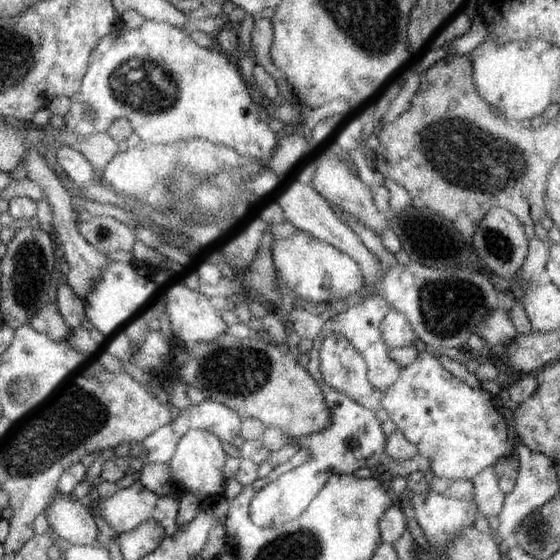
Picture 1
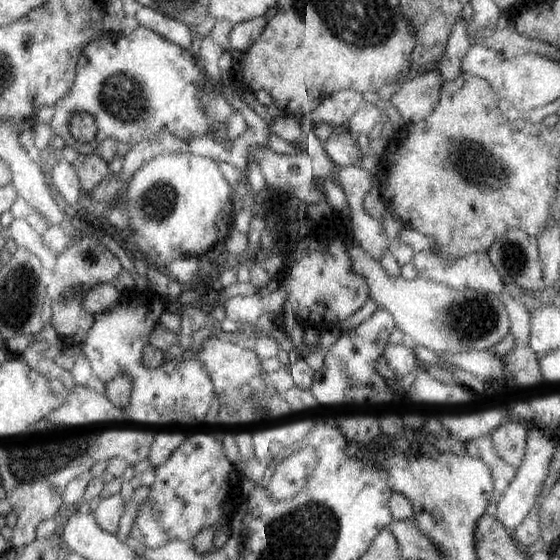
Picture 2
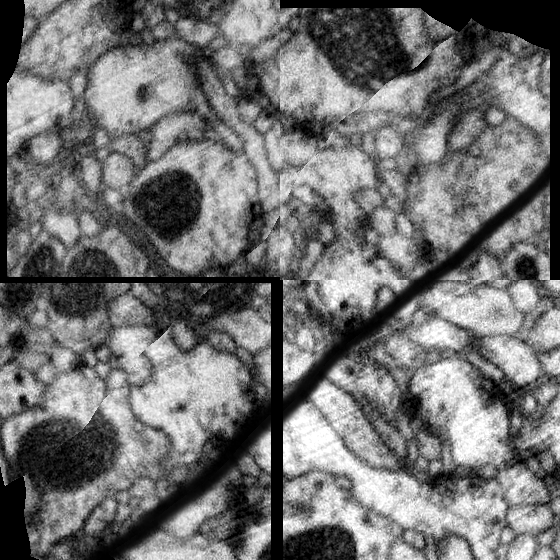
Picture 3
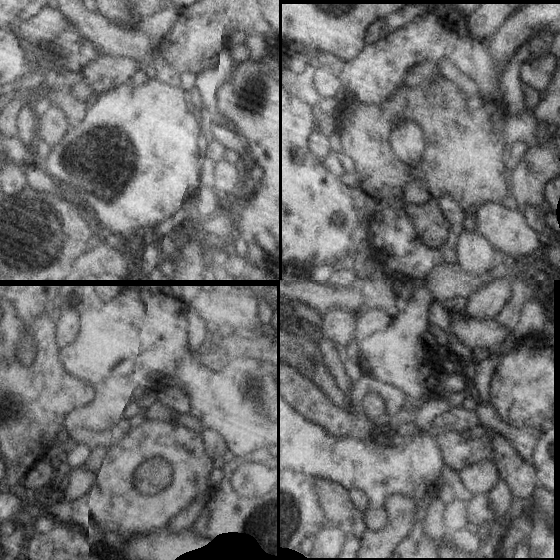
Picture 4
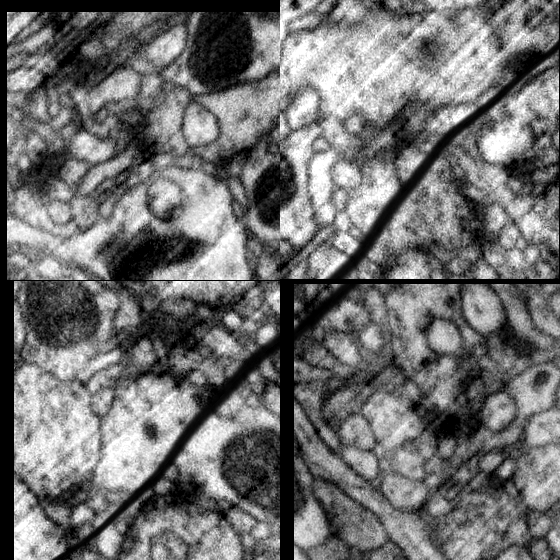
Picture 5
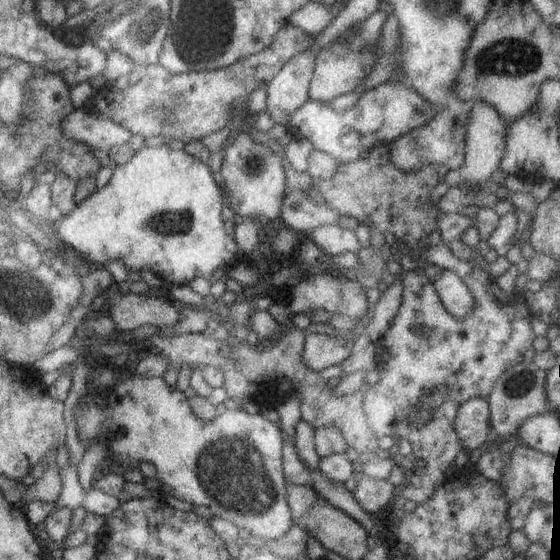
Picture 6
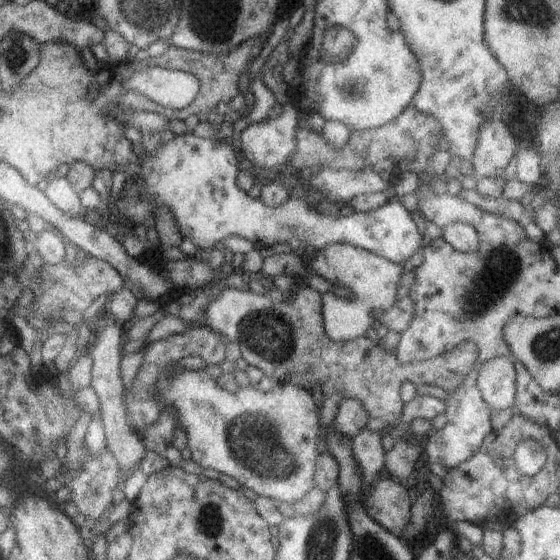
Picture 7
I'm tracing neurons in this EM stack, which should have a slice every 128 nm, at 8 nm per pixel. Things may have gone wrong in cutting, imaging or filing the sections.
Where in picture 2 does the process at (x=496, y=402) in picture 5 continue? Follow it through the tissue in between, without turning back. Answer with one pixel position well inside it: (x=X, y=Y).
(x=548, y=328)

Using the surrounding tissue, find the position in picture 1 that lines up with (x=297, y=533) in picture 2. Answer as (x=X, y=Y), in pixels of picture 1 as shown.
(x=291, y=551)

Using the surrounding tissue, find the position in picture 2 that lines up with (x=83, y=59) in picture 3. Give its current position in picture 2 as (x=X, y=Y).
(x=51, y=65)

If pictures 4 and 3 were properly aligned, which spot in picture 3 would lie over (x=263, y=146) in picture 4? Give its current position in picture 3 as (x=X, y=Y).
(x=320, y=210)

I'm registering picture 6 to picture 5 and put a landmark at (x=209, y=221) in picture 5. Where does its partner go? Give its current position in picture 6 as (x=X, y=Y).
(x=185, y=196)

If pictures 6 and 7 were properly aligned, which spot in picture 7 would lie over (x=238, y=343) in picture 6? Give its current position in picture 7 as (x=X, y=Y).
(x=264, y=312)

